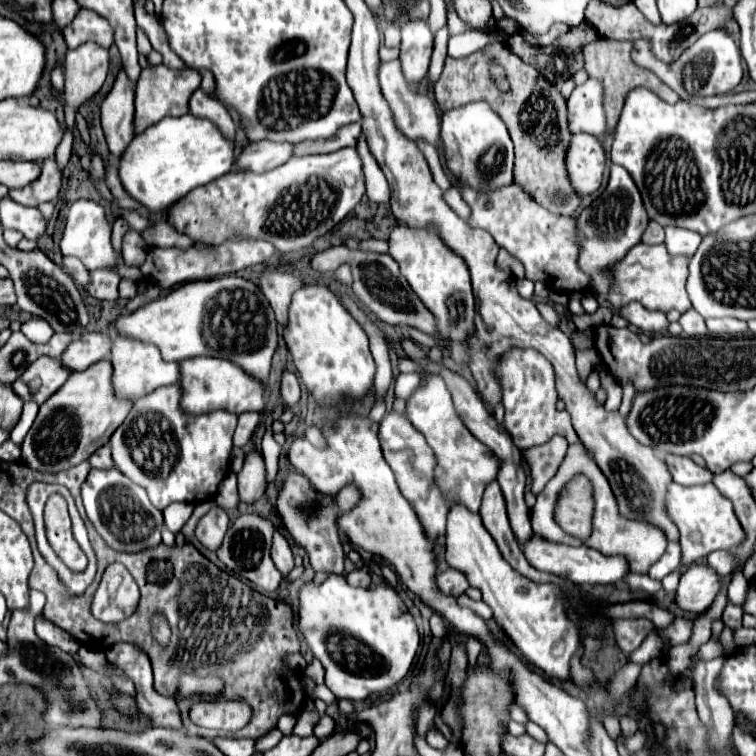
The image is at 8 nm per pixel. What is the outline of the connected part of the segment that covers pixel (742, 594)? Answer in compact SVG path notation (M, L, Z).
M742 565L732 571L732 581L728 587L728 600L735 605L743 605L748 591L748 581L743 575Z

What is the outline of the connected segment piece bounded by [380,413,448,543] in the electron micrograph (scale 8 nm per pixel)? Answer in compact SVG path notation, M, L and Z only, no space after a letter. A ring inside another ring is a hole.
M388 413L382 421L380 421L380 445L382 445L382 453L384 459L388 461L390 469L394 471L396 483L402 491L402 495L412 503L420 525L424 529L424 533L428 535L428 539L432 543L438 541L440 535L444 535L446 531L446 503L442 497L440 487L434 481L434 467L436 467L436 457L434 451L430 449L430 445L426 443L424 435L420 435L420 431L416 431L406 417L396 415L396 413Z

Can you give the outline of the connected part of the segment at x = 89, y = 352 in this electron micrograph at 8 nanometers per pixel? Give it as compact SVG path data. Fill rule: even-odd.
M84 333L66 347L60 363L64 363L68 371L82 371L92 363L110 357L110 345L112 341L106 333Z

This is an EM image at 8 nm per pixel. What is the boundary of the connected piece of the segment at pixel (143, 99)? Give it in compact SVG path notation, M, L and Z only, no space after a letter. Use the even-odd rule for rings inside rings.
M156 65L156 67L146 67L140 73L140 79L136 83L136 115L134 115L134 133L142 133L146 127L152 123L164 119L166 115L180 117L186 115L186 105L190 101L190 95L200 87L200 75L194 69L184 69L184 71L174 71L168 69L166 65Z

